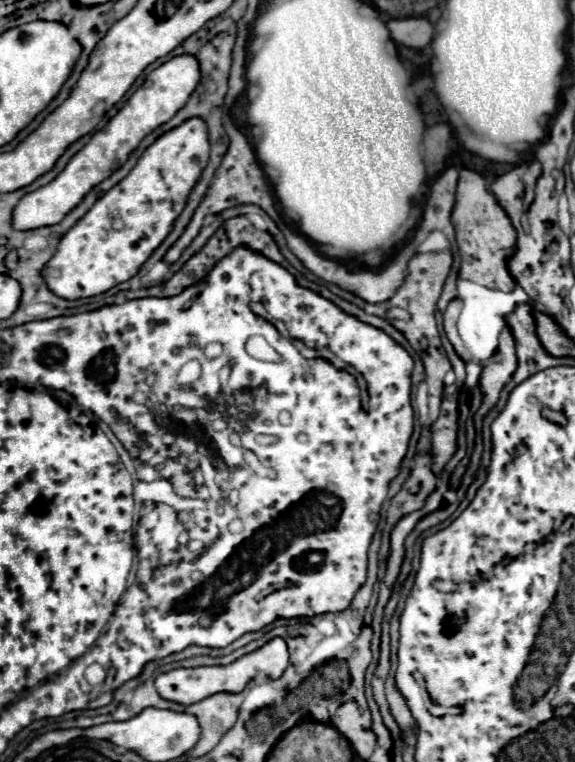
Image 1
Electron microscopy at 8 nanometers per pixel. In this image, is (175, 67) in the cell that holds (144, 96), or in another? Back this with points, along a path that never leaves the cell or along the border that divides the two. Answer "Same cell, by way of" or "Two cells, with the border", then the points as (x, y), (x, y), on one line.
Same cell, by way of (156, 88)

